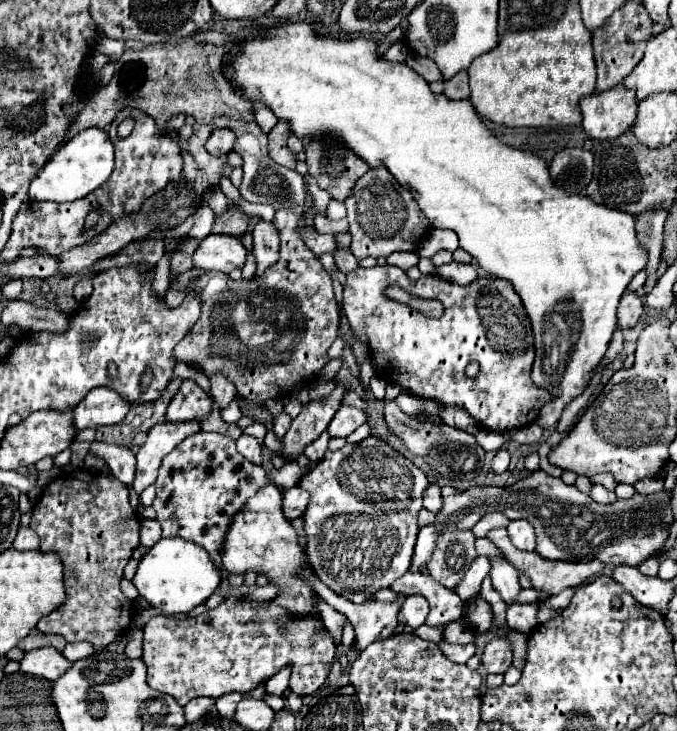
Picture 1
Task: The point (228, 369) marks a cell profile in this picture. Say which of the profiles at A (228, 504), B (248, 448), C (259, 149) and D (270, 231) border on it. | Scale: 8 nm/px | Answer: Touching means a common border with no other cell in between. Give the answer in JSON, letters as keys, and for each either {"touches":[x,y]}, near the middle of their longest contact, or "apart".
{"A":"apart","B":"apart","C":{"touches":[290,207]},"D":{"touches":[279,252]}}

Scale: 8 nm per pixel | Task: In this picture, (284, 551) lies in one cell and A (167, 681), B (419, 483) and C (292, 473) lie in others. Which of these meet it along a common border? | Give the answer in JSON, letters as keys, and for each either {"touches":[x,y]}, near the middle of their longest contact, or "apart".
{"A":{"touches":[291,613]},"B":{"touches":[307,557]},"C":{"touches":[276,486]}}

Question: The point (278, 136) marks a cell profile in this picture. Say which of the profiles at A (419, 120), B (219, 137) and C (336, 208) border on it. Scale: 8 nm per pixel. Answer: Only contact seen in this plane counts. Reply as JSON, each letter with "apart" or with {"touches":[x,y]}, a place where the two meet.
{"A":{"touches":[287,124]},"B":"apart","C":"apart"}

